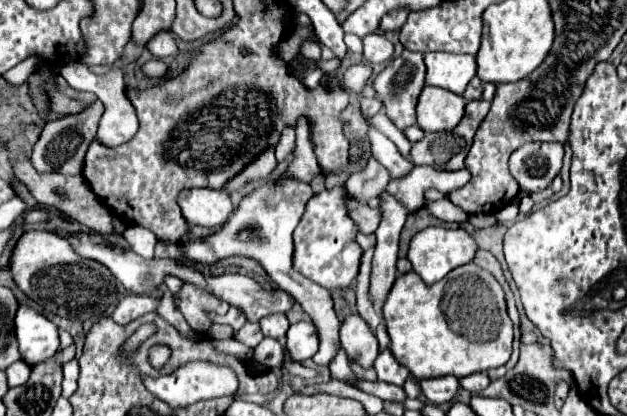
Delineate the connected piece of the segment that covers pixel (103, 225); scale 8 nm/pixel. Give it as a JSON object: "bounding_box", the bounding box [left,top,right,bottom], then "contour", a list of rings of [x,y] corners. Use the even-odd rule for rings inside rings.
{"bounding_box":[16,160,112,234],"contour":[[[18,160],[16,164],[16,174],[18,174],[18,180],[26,184],[26,188],[30,190],[30,194],[42,204],[42,206],[48,206],[48,208],[54,208],[62,214],[68,214],[72,218],[76,218],[84,228],[92,230],[92,232],[100,232],[100,234],[108,234],[112,232],[112,216],[108,212],[104,212],[98,204],[98,196],[90,190],[90,186],[86,184],[84,176],[62,176],[62,174],[54,174],[54,172],[48,172],[48,174],[38,174],[34,170],[34,166],[28,162],[28,160]]]}

